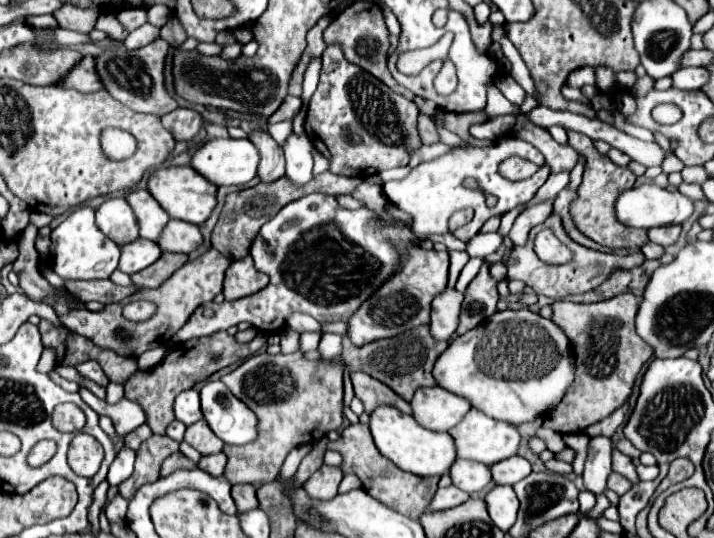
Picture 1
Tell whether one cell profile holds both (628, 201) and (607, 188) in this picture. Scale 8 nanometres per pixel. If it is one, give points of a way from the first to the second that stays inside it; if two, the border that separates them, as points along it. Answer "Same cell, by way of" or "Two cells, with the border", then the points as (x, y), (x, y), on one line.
Two cells, with the border (638, 182), (635, 184), (635, 187), (620, 193), (620, 196), (614, 203), (614, 211), (622, 225), (648, 230)

